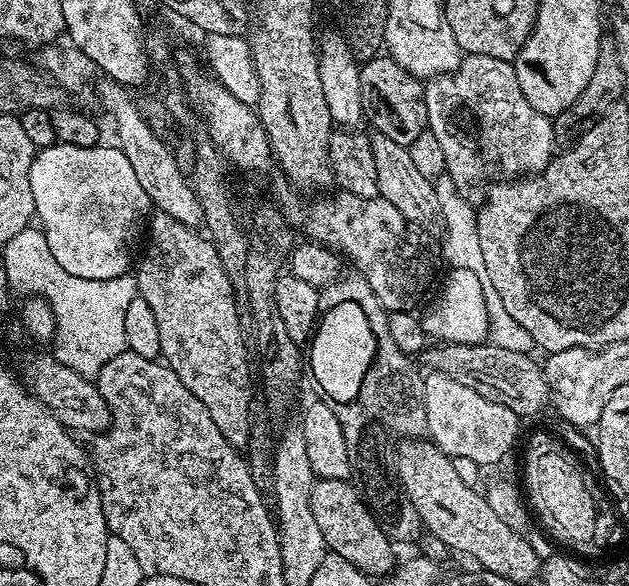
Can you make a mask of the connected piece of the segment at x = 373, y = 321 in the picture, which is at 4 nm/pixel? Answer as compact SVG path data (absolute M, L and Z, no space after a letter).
M357 272L348 274L339 277L338 281L330 286L321 287L318 306L334 306L334 302L346 302L346 298L350 298L354 306L362 306L362 310L370 314L370 326L374 326L375 356L367 375L364 376L359 394L349 402L348 408L339 413L338 419L344 432L344 444L348 444L348 460L354 464L359 458L366 469L360 486L370 513L378 521L382 531L395 543L401 544L409 538L417 539L418 530L421 531L423 525L416 508L412 508L412 504L403 494L401 485L382 471L382 466L378 463L378 453L388 449L397 438L418 440L426 434L424 374L414 367L415 359L411 355L396 348L392 335L388 333L388 311L380 304L380 300L376 300L369 284Z

